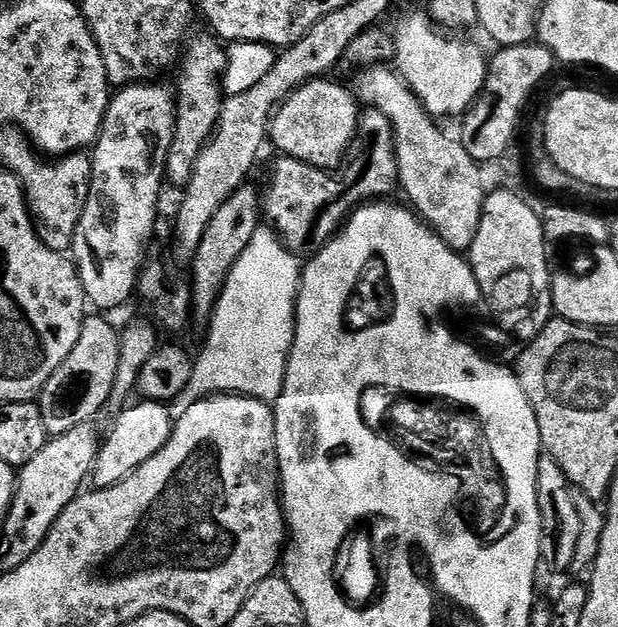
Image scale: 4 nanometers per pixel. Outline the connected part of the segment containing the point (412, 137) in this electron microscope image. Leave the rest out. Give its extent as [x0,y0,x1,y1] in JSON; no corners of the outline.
[355,68,487,252]

